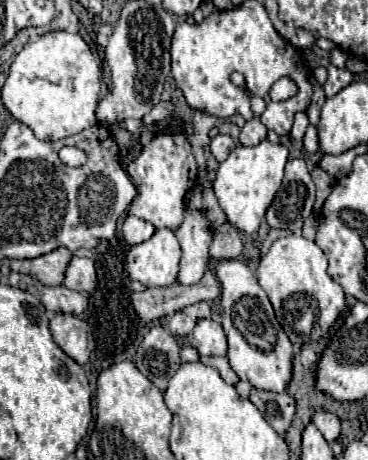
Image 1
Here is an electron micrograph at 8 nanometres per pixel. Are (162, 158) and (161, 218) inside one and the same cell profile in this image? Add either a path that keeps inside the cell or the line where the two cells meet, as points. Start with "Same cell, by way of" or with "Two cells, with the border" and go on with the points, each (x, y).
Same cell, by way of (158, 188)

